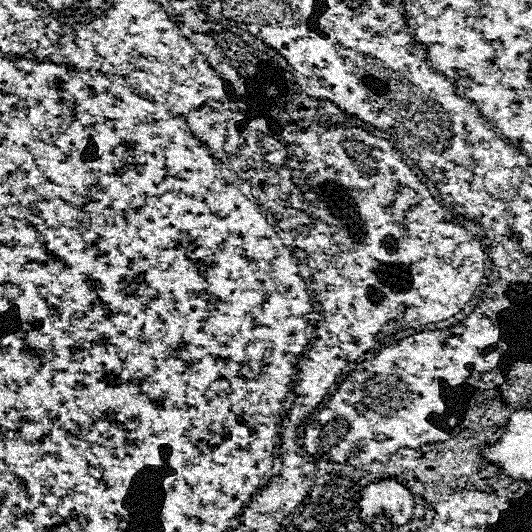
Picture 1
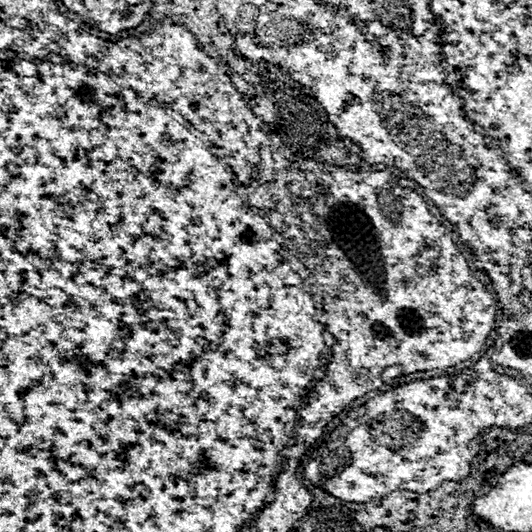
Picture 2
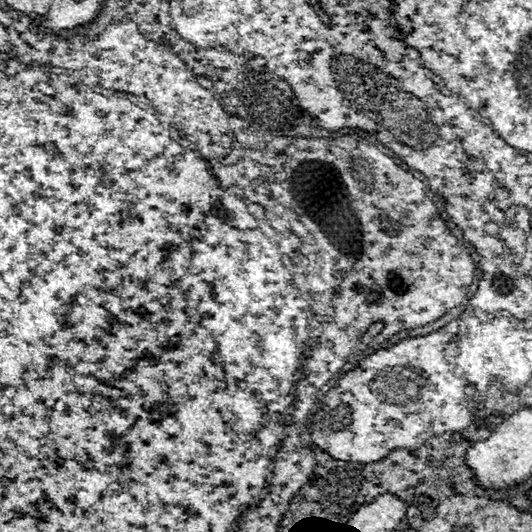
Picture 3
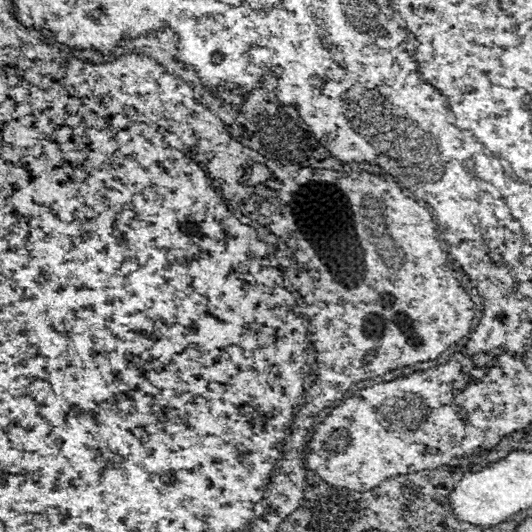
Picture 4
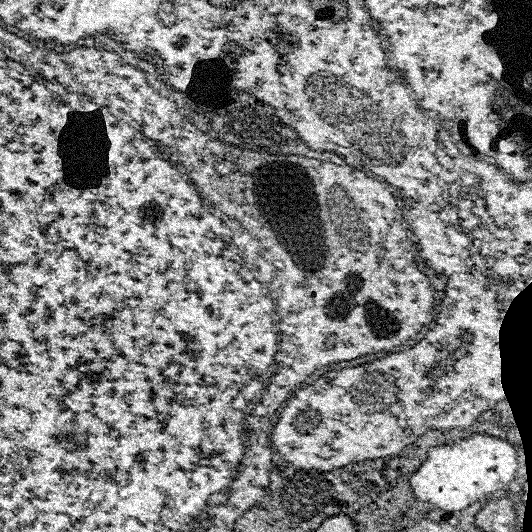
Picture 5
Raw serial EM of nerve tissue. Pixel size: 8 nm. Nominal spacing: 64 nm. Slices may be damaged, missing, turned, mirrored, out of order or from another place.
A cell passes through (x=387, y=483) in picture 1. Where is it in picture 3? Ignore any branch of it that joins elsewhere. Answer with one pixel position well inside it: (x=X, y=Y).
(x=372, y=526)

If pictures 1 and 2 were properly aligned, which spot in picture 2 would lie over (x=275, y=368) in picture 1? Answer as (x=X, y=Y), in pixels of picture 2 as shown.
(x=279, y=397)

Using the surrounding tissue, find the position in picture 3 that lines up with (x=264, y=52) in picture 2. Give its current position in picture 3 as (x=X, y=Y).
(x=214, y=27)

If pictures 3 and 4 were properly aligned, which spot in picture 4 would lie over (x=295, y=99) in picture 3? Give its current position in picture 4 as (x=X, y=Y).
(x=306, y=124)

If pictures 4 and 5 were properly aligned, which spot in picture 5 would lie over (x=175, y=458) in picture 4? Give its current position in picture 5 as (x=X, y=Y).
(x=141, y=442)

